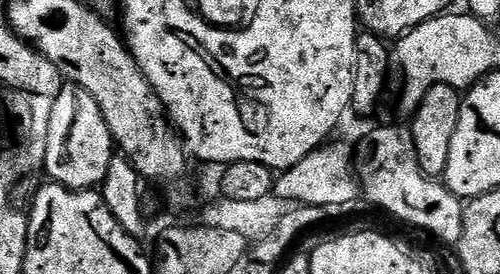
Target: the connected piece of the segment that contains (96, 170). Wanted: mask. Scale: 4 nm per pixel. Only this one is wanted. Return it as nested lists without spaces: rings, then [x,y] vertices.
[[[74,86],[74,114],[72,114],[72,122],[70,122],[70,128],[68,128],[66,140],[64,140],[64,154],[62,154],[60,164],[50,166],[50,171],[46,173],[47,179],[51,183],[60,184],[63,188],[95,189],[97,186],[103,185],[106,170],[110,166],[113,155],[112,131],[108,129],[108,123],[98,102],[94,102],[94,98],[90,98],[90,94],[86,94],[86,90]]]

